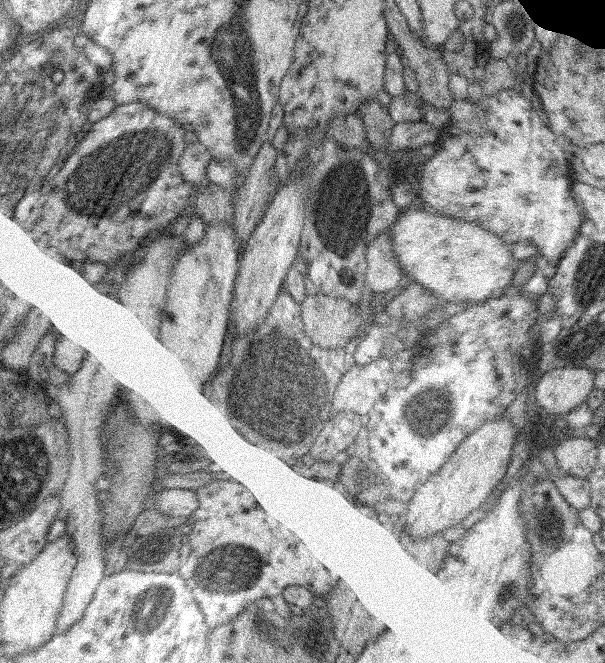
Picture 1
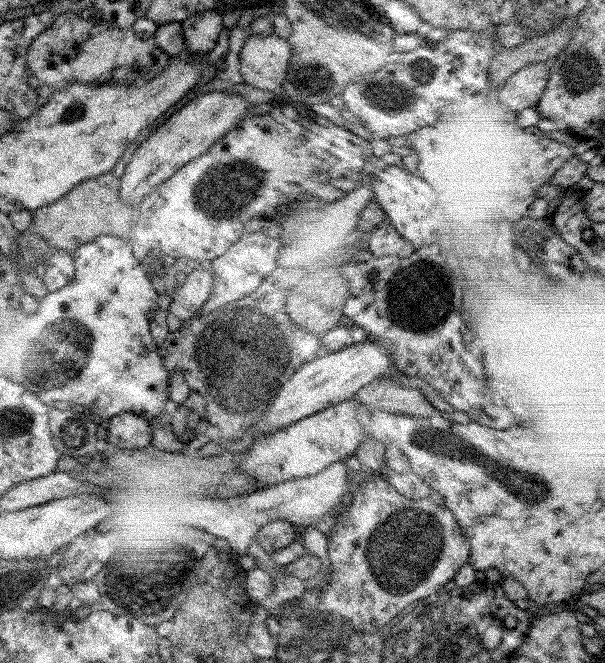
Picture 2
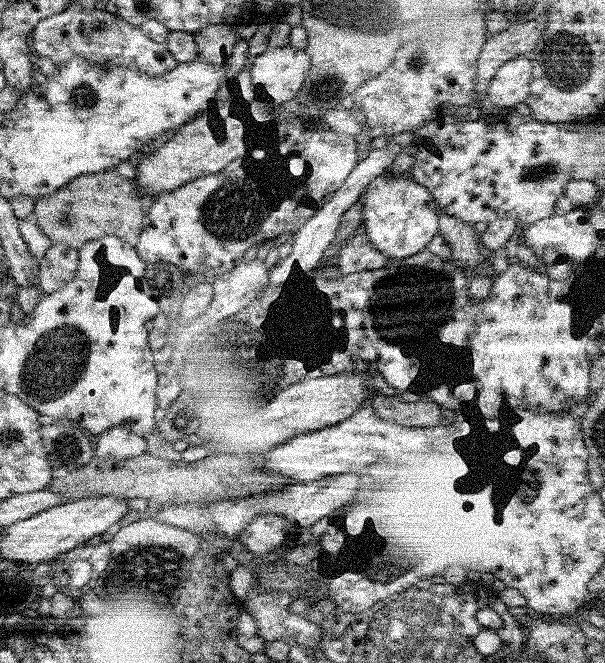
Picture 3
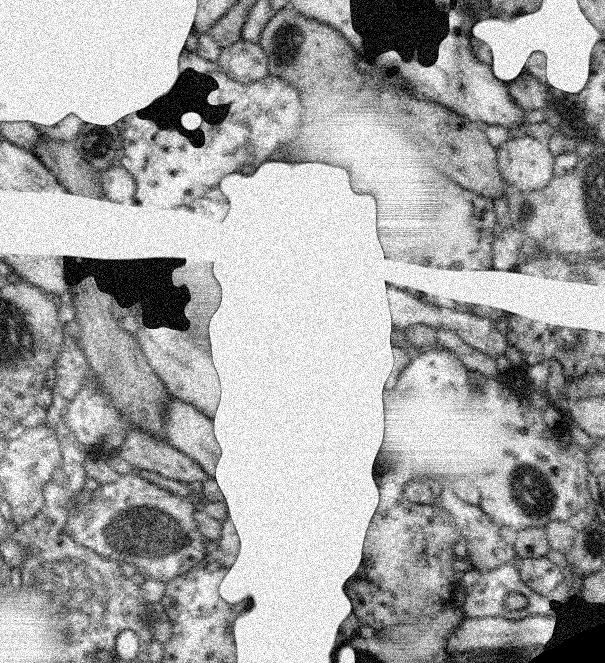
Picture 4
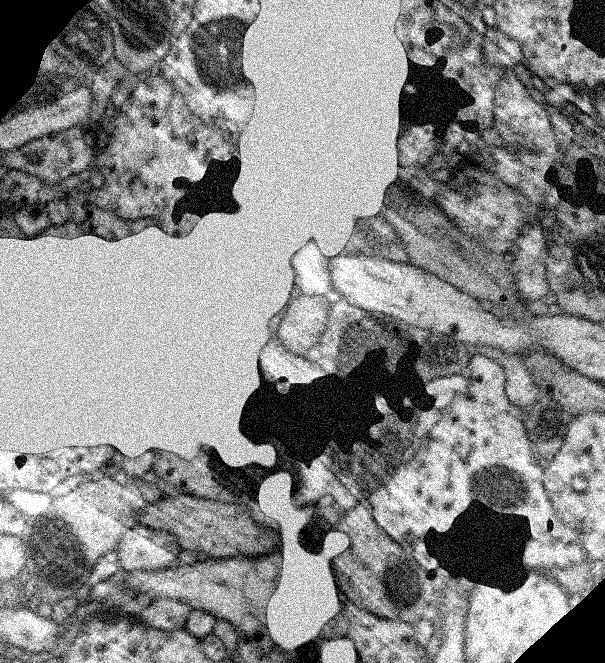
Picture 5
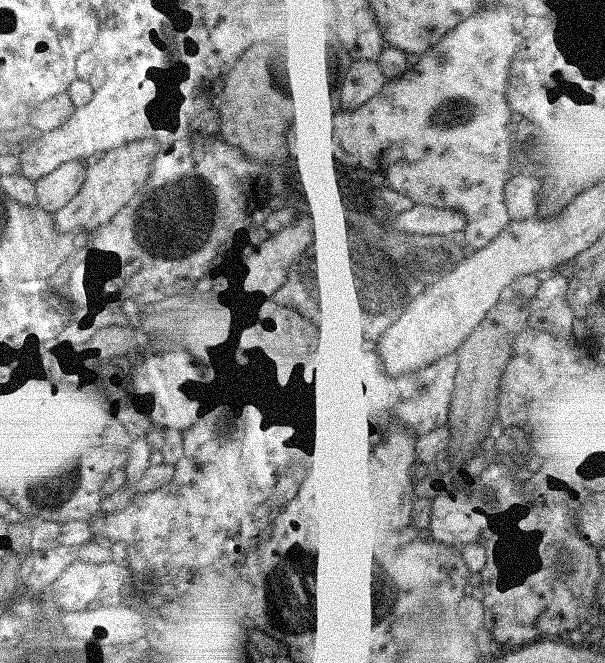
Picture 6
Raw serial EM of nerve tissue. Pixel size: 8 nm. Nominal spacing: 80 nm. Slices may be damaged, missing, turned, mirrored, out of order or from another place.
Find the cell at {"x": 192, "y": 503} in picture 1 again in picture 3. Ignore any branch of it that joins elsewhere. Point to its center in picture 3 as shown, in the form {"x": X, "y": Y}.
{"x": 116, "y": 443}

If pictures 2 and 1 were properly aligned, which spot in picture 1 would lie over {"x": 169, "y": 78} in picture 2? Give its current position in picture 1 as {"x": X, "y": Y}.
{"x": 535, "y": 486}

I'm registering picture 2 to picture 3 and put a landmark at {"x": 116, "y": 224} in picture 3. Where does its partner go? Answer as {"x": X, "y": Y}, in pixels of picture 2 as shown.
{"x": 111, "y": 224}

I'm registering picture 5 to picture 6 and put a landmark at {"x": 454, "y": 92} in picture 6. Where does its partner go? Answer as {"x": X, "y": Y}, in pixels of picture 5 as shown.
{"x": 510, "y": 508}

